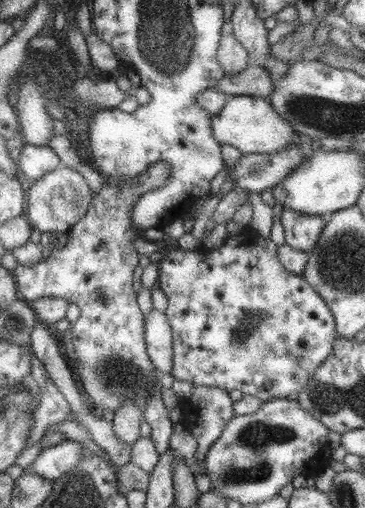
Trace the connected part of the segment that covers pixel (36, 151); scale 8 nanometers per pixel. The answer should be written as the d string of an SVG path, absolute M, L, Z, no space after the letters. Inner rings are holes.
M23 143L19 153L18 171L30 182L40 179L59 164L59 157L47 146Z

